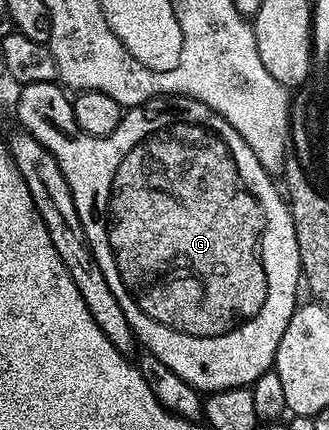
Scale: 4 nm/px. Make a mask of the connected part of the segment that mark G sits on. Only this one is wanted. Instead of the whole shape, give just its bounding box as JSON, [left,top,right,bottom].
[16,82,302,394]

